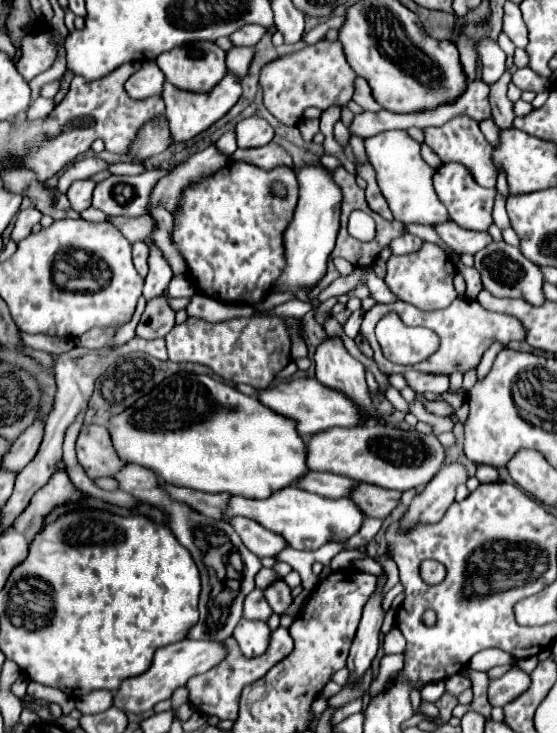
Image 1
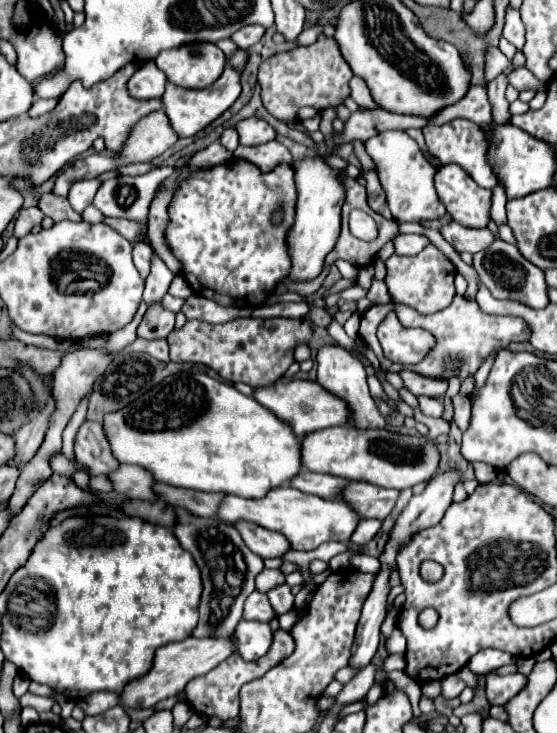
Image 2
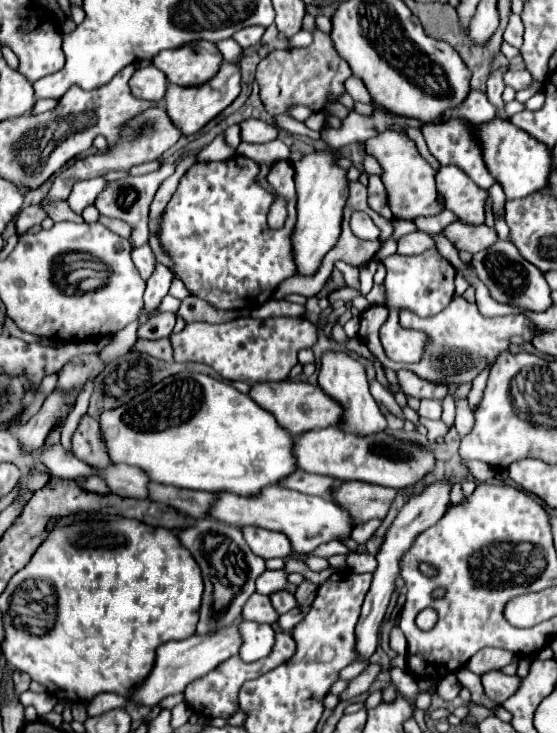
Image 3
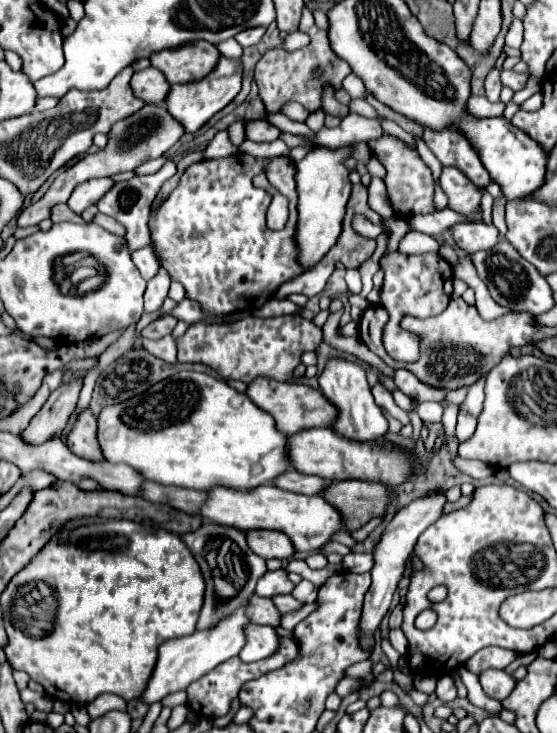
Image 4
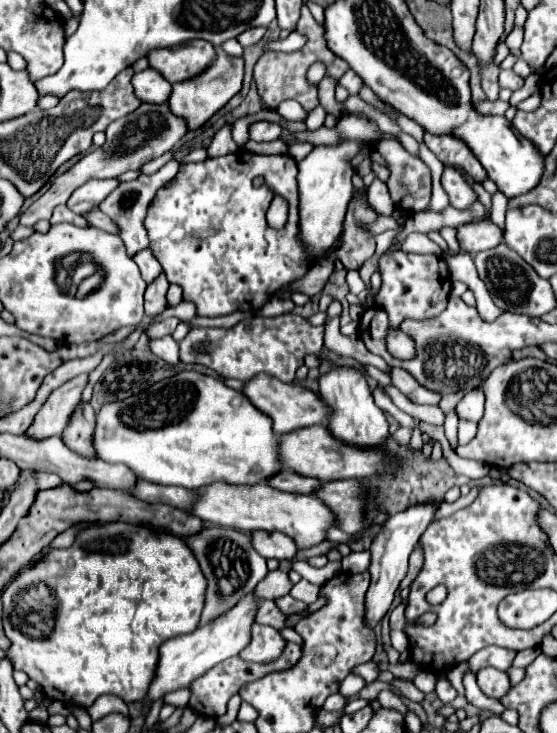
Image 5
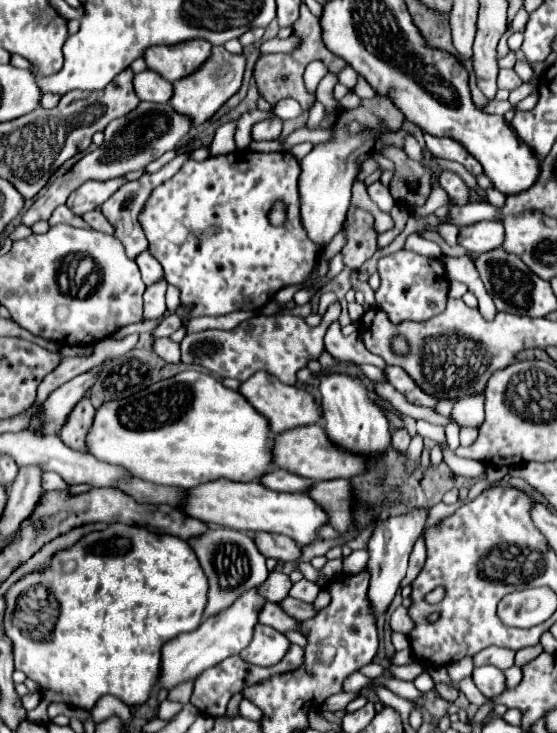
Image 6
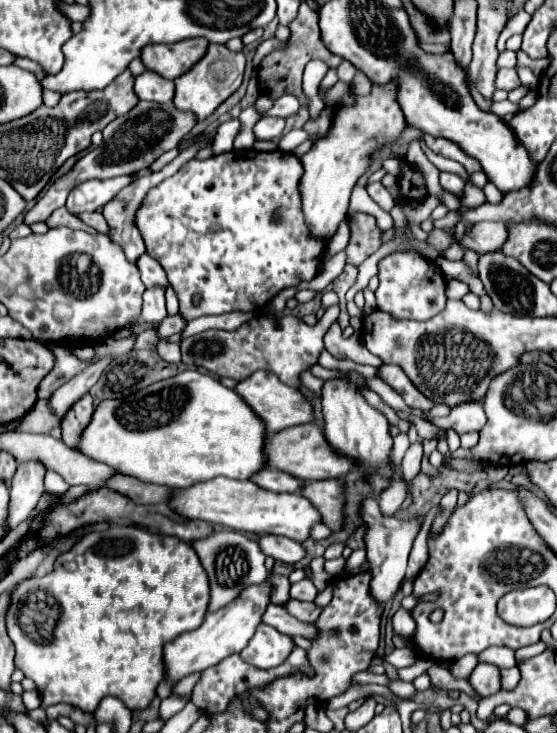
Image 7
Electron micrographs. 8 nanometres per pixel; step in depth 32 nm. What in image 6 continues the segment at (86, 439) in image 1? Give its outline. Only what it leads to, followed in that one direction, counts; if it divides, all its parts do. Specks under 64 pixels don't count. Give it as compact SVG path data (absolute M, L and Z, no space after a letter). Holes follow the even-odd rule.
M82 398L76 408L68 414L60 438L62 442L78 452L84 452L84 436L88 434L88 428L92 424L92 416L94 416L94 406L90 402L90 398Z

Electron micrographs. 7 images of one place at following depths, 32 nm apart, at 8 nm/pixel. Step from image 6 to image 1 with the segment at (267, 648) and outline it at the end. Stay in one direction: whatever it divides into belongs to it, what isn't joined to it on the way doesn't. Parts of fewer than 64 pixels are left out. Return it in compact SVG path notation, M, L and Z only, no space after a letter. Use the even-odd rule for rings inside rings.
M242 618L240 624L236 626L234 638L246 658L256 658L266 652L268 642L270 642L270 634L272 632L266 622L260 622L260 620L254 622L254 620Z

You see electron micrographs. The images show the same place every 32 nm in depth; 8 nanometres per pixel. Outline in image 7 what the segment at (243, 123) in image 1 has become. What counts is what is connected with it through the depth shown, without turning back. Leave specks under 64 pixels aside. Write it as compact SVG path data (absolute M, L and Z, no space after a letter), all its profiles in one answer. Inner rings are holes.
M262 118L254 126L254 134L258 140L276 140L282 136L284 124L284 118Z

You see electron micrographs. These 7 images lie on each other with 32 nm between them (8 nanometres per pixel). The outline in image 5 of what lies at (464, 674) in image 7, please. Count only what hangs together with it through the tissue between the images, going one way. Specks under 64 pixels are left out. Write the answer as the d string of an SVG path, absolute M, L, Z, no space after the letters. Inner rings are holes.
M468 660L455 665L447 671L447 678L460 694L464 694L464 688L462 688L463 676L470 671Z

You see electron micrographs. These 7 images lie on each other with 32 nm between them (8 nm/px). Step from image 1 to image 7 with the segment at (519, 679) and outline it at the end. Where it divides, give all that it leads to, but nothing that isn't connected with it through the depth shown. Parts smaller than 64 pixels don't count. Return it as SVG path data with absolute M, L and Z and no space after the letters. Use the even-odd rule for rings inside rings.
M476 664L468 676L470 686L478 696L490 696L500 690L500 670L492 664Z

